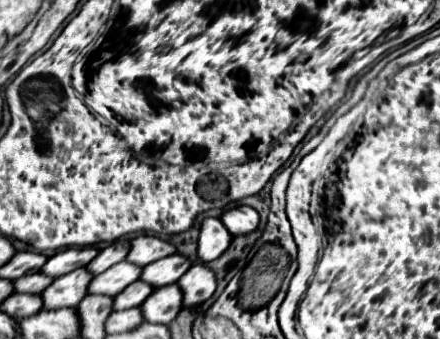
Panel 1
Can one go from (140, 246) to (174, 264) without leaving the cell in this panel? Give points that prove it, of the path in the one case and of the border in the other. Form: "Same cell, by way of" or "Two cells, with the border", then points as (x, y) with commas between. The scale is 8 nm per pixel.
Two cells, with the border (143, 268), (149, 265), (149, 263), (157, 261), (157, 259), (168, 257), (169, 255), (173, 255), (173, 253), (176, 252)

